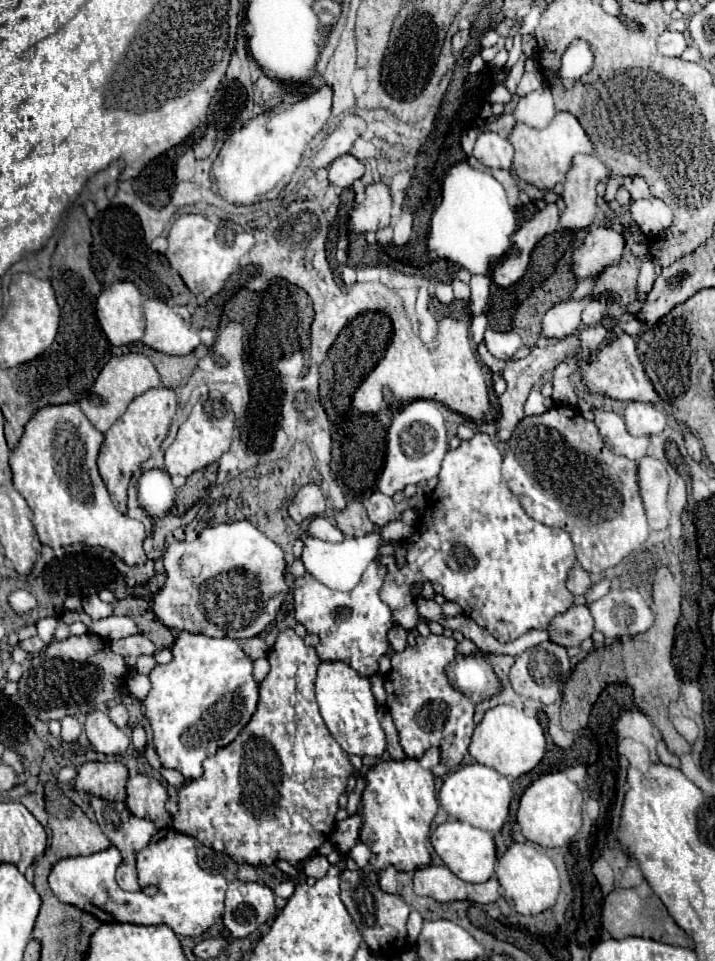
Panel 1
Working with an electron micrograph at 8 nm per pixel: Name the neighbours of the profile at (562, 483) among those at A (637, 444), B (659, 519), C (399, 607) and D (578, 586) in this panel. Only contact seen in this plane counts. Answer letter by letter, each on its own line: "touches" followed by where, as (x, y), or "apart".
A: touches (608, 447)
B: touches (639, 490)
C: touches (530, 515)
D: touches (584, 569)

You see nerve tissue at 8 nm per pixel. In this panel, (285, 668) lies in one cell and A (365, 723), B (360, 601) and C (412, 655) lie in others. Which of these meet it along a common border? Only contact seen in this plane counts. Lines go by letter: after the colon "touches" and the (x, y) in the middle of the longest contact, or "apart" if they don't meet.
A: touches (322, 716)
B: touches (316, 654)
C: apart

